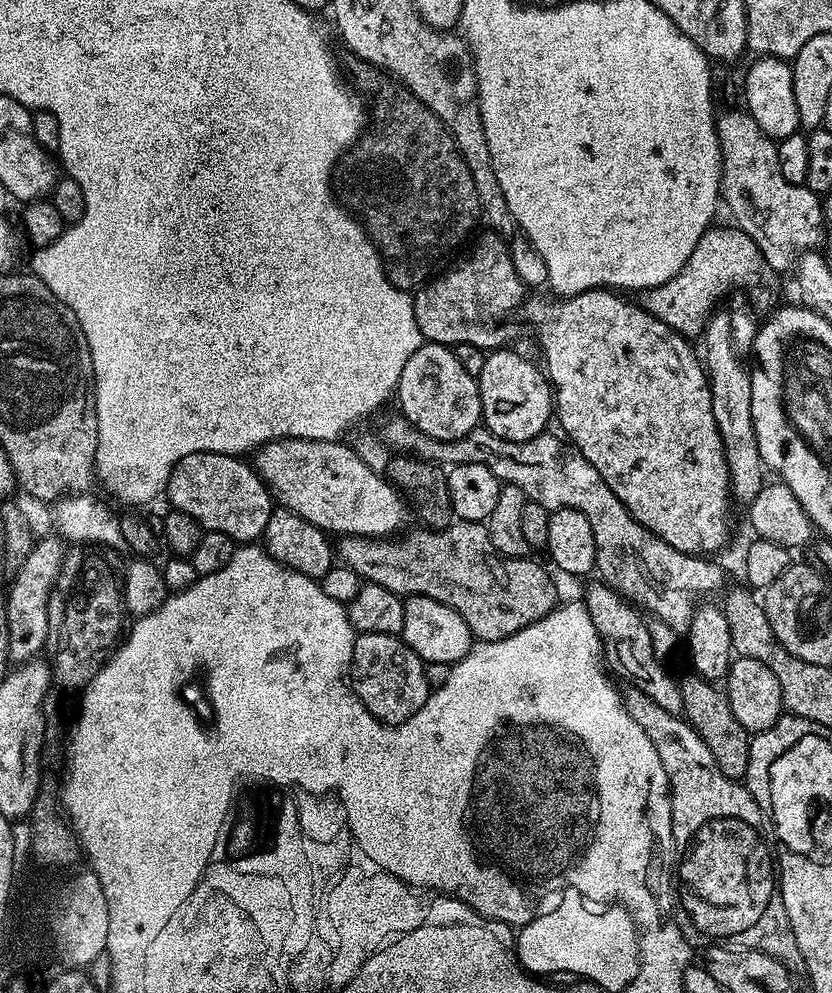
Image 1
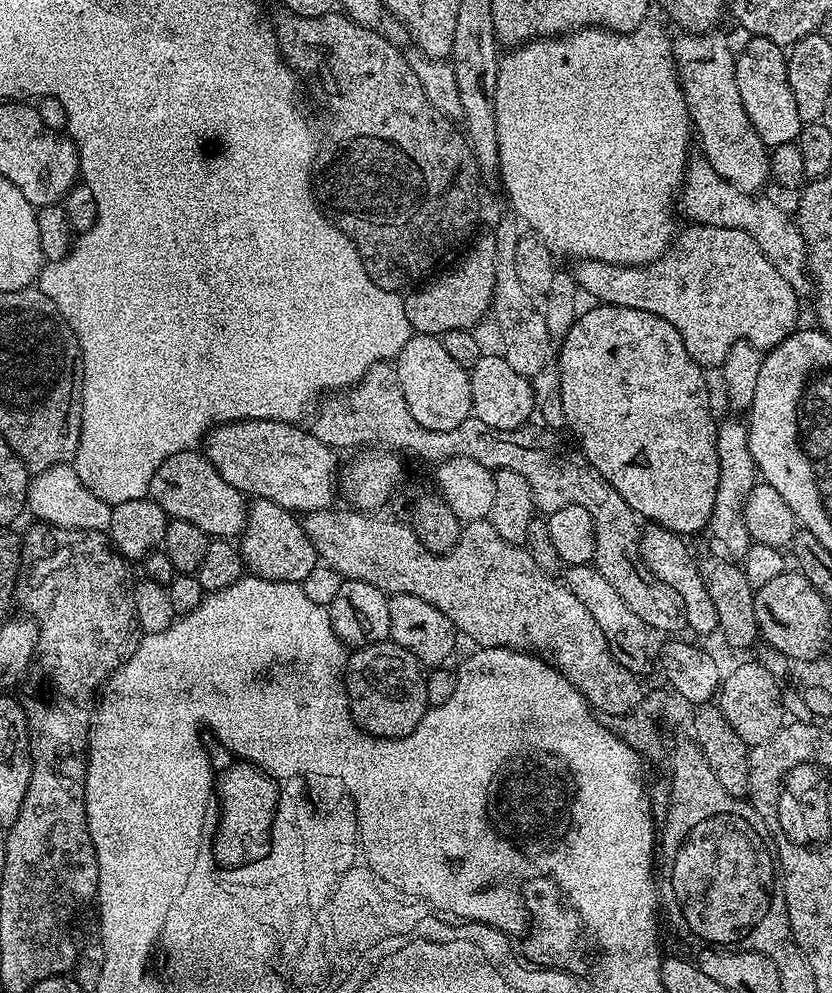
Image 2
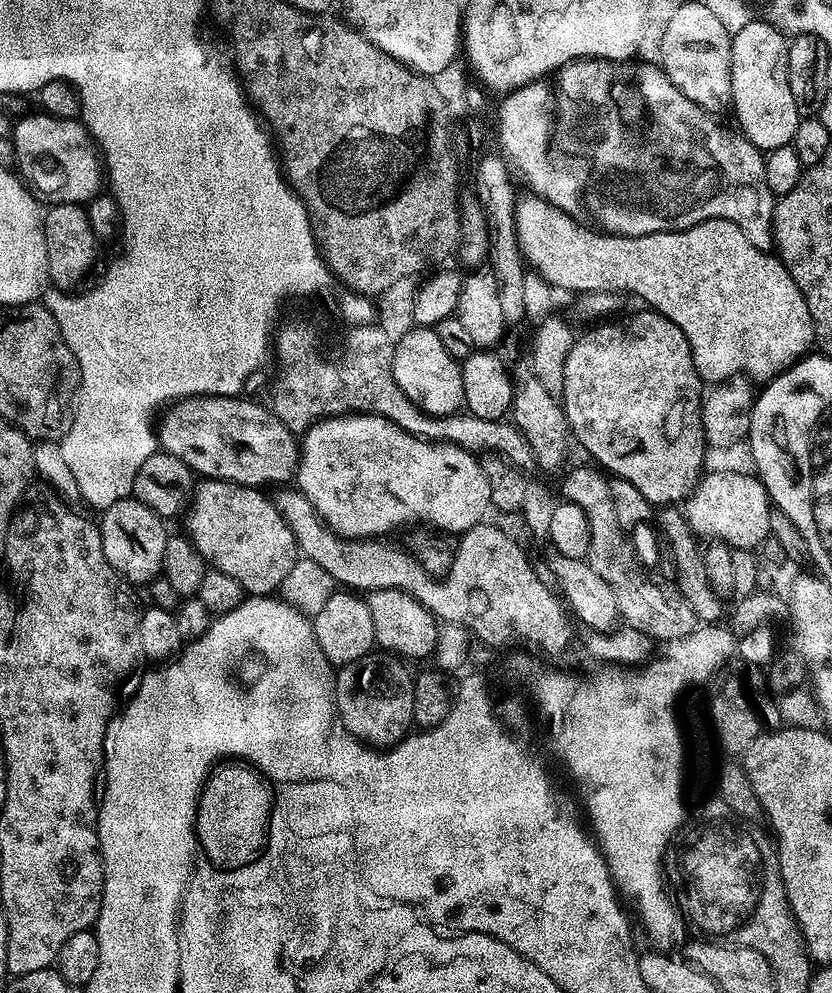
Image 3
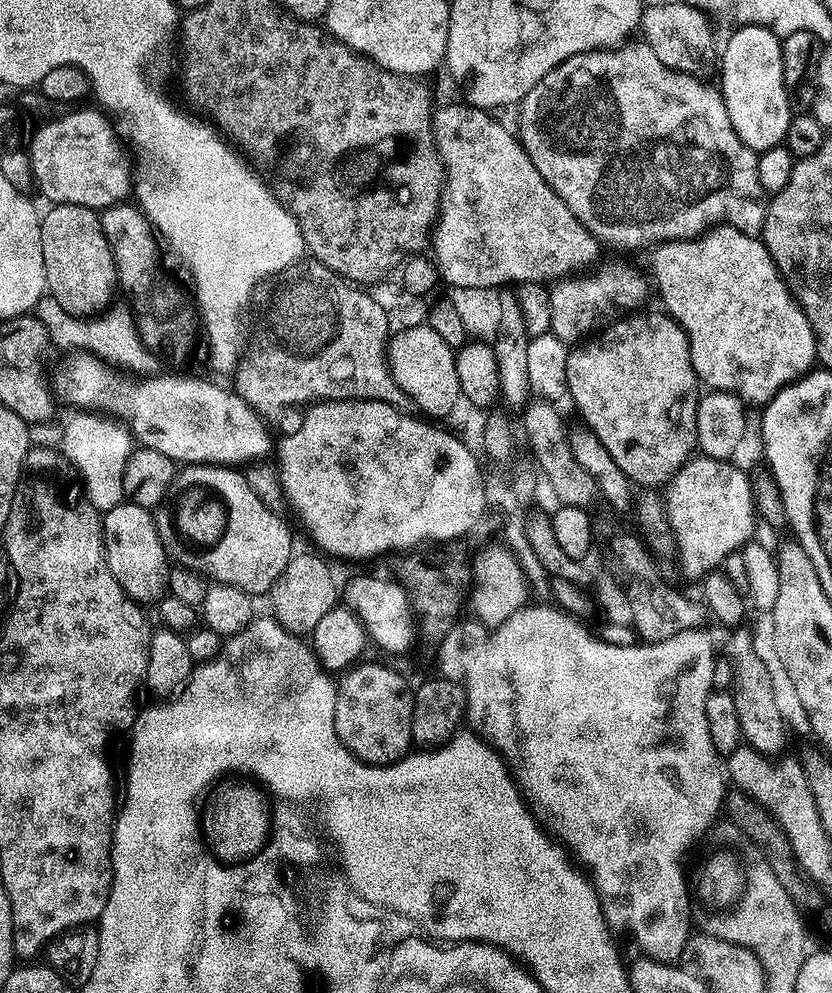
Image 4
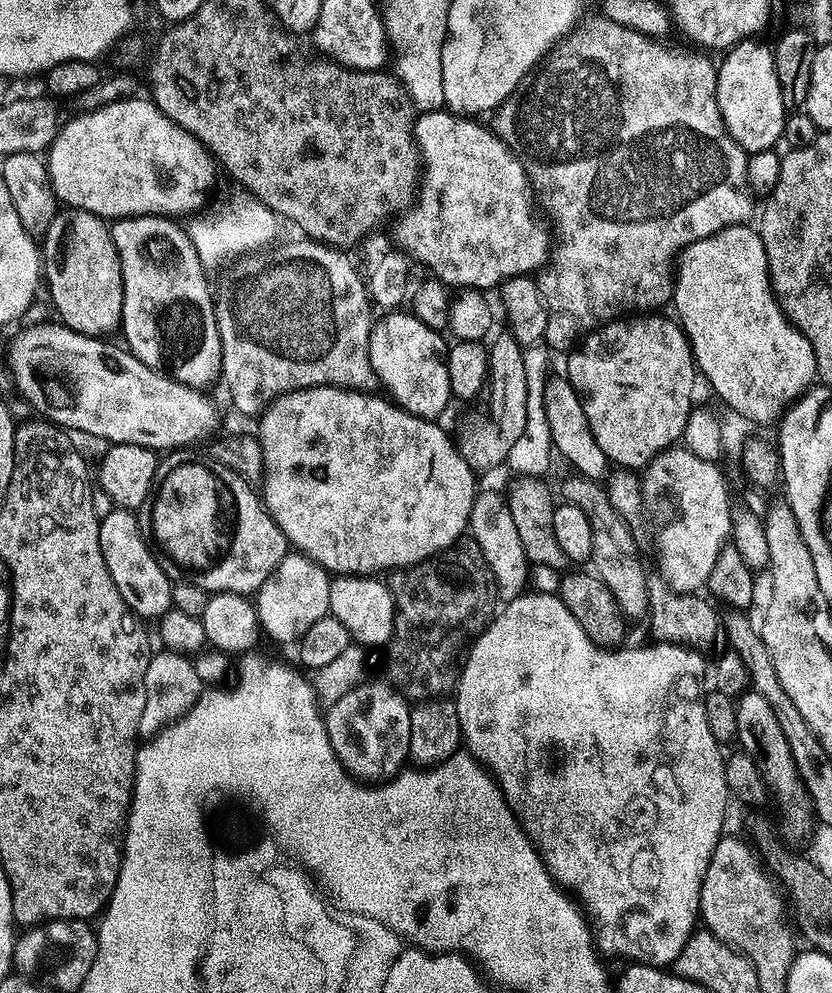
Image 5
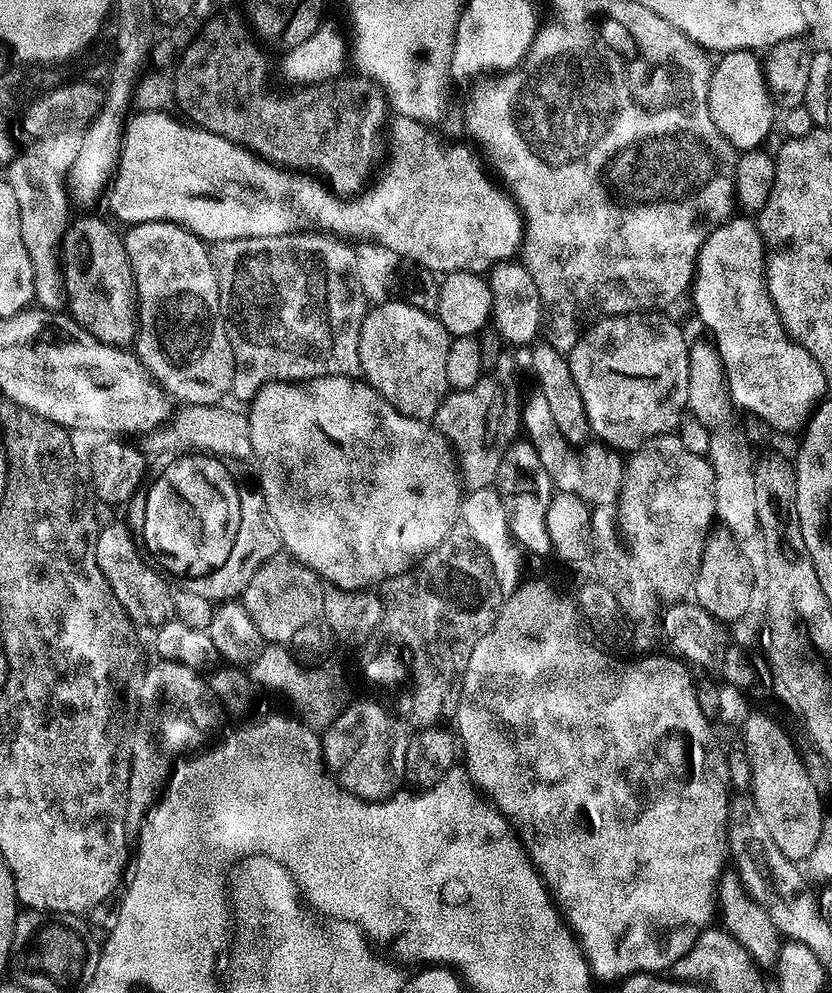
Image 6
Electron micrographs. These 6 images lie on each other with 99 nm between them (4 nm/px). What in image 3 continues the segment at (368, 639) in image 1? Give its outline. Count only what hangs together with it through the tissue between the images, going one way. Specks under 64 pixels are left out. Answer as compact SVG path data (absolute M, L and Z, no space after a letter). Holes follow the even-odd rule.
M373 650L360 660L343 665L336 672L336 709L340 721L351 736L357 736L365 744L378 749L386 749L399 744L409 735L414 724L414 672L407 668L401 657L383 650Z

